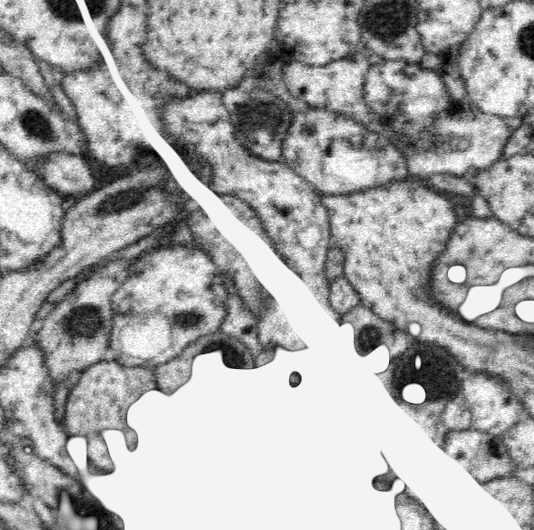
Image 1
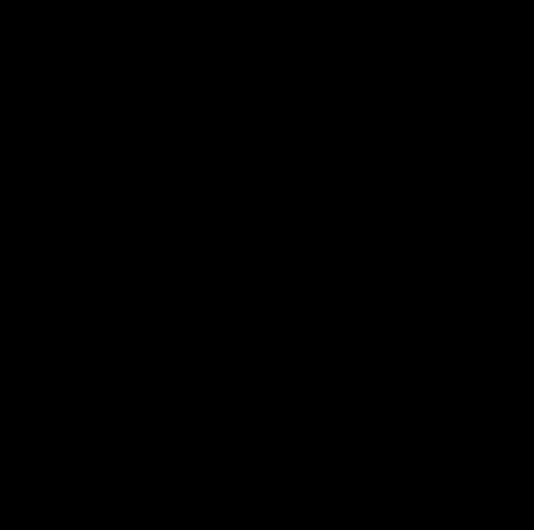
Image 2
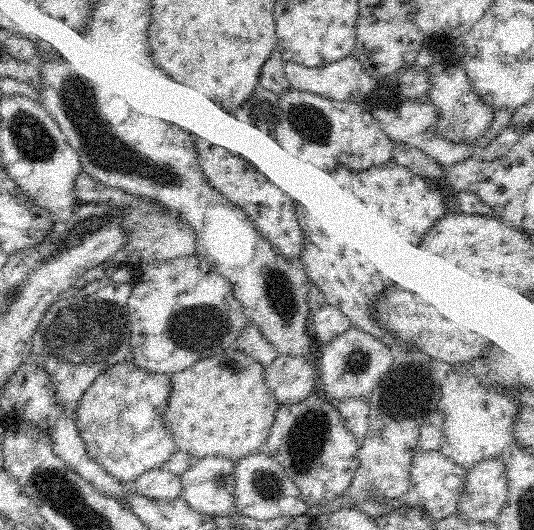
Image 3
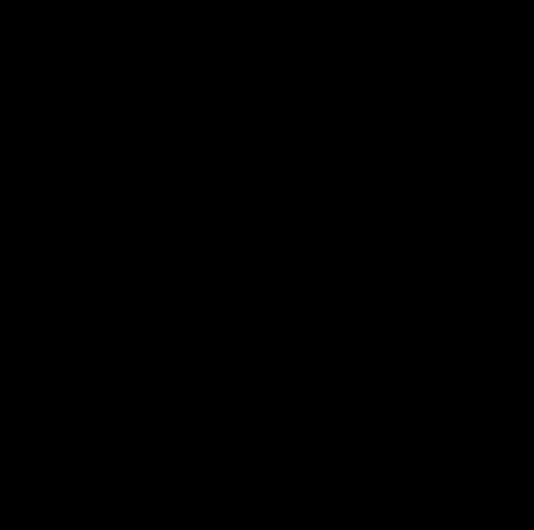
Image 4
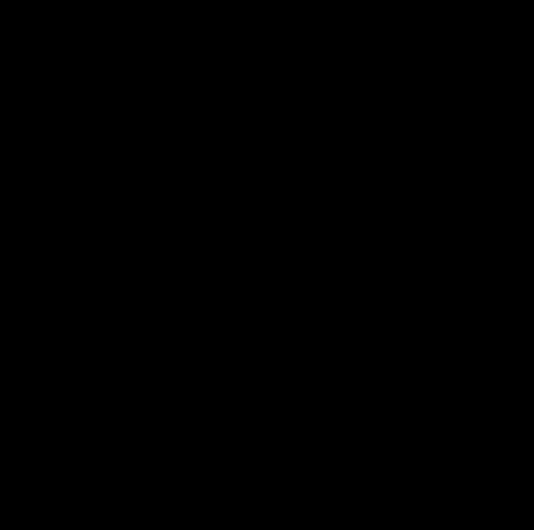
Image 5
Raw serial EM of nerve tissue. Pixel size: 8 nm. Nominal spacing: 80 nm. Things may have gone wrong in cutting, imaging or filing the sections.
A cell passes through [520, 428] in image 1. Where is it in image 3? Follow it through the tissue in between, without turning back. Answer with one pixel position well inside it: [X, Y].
[485, 491]

